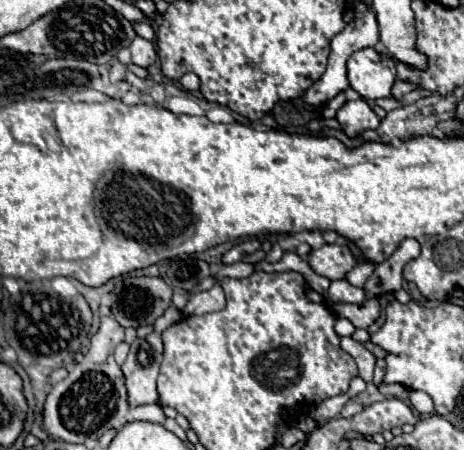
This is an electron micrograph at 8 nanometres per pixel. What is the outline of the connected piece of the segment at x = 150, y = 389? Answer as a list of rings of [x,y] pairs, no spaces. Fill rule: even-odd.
[[[170,306],[154,324],[154,330],[144,336],[136,338],[130,344],[130,352],[126,362],[122,364],[122,372],[126,376],[126,388],[128,388],[128,400],[132,406],[138,404],[154,404],[158,402],[156,392],[156,376],[162,362],[162,332],[181,319],[178,308]]]

